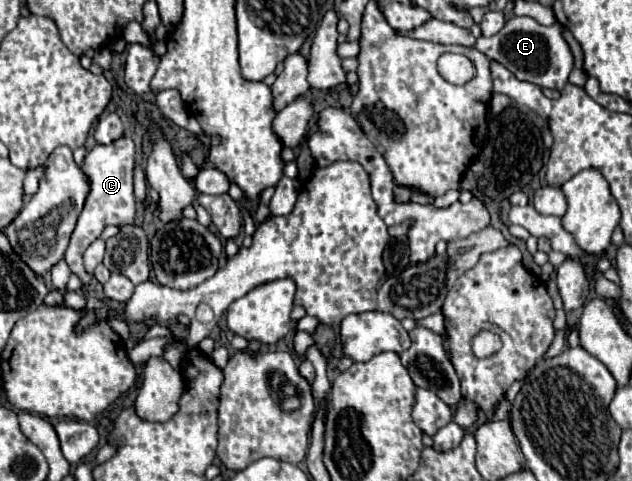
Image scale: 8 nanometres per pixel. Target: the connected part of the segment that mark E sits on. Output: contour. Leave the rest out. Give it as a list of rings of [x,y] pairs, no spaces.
[[[527,16],[511,18],[495,36],[479,36],[475,40],[475,48],[489,60],[499,62],[509,72],[513,72],[517,80],[537,84],[539,88],[561,90],[573,70],[573,54],[569,44],[563,40],[563,26],[559,22],[553,26],[543,26]]]

